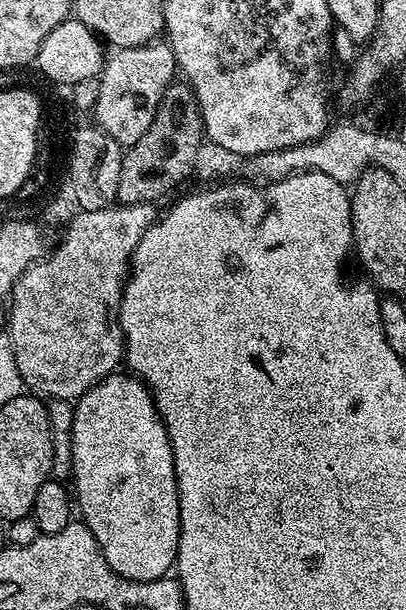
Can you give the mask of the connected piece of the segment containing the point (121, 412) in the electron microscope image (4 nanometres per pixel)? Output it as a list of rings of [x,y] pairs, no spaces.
[[[116,371],[85,391],[74,402],[74,408],[70,476],[75,481],[73,497],[78,512],[83,512],[83,524],[93,531],[105,563],[117,575],[130,581],[155,581],[168,576],[179,555],[179,492],[171,440],[150,389],[130,372]]]

